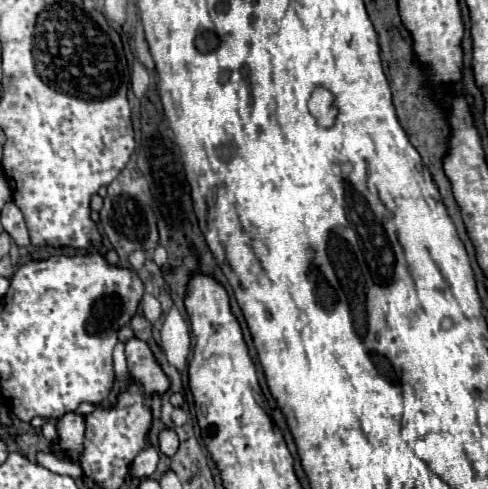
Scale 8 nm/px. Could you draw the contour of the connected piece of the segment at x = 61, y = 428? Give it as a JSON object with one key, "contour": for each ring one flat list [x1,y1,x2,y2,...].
{"contour":[[64,414,58,420,58,434,60,434,60,446,58,448,50,448,52,454,60,456,60,450,66,450,74,460,78,460,80,452,82,452,82,436,84,436,84,418,78,414]]}

